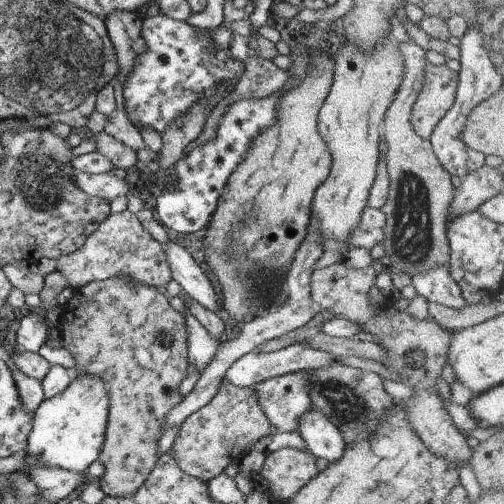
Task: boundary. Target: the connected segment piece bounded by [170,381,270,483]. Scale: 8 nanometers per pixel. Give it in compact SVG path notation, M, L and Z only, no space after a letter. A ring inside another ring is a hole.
M224 381L208 404L183 420L170 456L185 475L205 483L223 471L227 460L237 464L241 455L251 451L268 434L269 425L253 388L235 387Z

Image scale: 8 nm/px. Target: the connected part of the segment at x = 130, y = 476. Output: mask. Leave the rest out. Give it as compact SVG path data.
M121 277L92 281L73 289L72 293L73 297L59 306L56 330L60 346L75 361L75 366L67 369L72 377L96 377L106 388L108 414L104 442L98 455L105 470L97 483L104 496L123 499L132 496L154 469L158 457L155 449L163 432L164 415L183 398L179 397L178 387L189 371L186 362L186 325L184 318L169 306L162 290L130 283Z

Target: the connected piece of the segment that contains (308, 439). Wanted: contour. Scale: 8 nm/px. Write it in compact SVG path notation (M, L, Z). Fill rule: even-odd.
M312 408L300 419L298 432L306 450L315 458L337 461L343 455L345 445L337 428Z

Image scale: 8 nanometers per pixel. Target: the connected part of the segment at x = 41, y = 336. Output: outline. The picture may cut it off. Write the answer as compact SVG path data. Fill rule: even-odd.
M32 312L20 318L15 332L16 344L22 346L25 351L38 353L49 338L48 322L43 314Z

